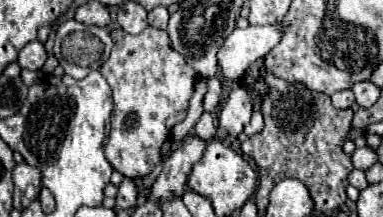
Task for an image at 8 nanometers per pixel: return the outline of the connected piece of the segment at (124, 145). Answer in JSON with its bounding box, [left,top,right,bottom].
[101,27,195,179]

